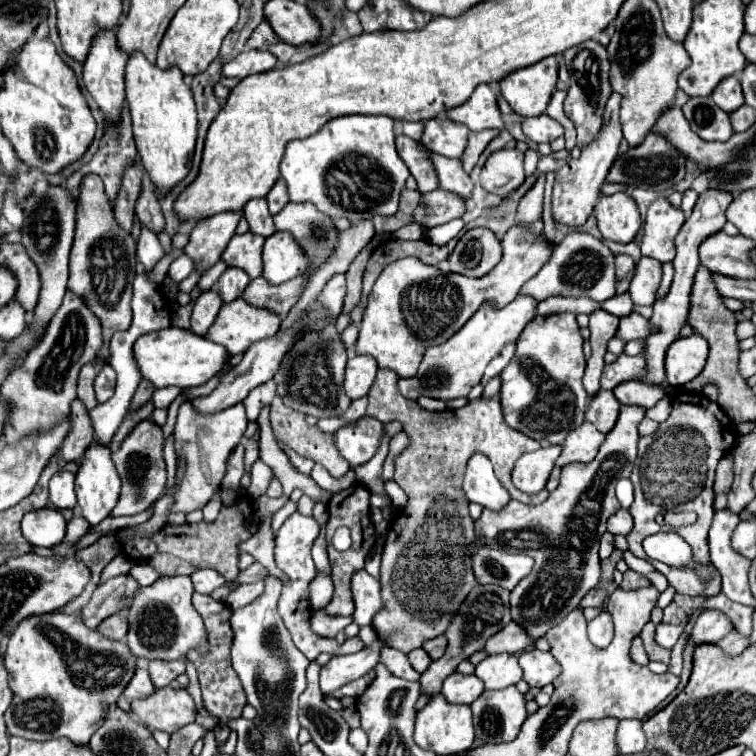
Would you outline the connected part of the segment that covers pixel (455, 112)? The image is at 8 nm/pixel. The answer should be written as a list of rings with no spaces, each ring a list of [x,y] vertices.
[[[480,84],[472,98],[456,108],[450,108],[446,116],[458,124],[468,126],[470,130],[486,130],[486,128],[504,128],[496,94],[488,84]]]

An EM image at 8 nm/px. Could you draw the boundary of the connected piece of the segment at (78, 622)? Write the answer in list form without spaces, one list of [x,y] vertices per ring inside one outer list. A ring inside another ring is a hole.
[[[50,612],[24,618],[8,640],[6,668],[10,674],[10,688],[14,692],[12,704],[4,714],[10,736],[24,736],[26,740],[50,740],[66,736],[80,746],[90,742],[94,730],[98,730],[98,724],[104,720],[106,706],[116,702],[134,674],[132,654],[126,642],[116,642],[104,636],[100,638],[96,630],[84,626],[80,612]]]

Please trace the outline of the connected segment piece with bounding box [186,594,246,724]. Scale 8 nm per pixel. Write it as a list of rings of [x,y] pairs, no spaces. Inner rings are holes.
[[[194,594],[192,602],[194,602],[194,608],[200,612],[200,616],[204,618],[204,626],[206,626],[208,638],[210,638],[210,652],[206,656],[198,654],[198,652],[190,652],[186,656],[186,660],[196,666],[200,686],[204,690],[212,690],[214,692],[214,696],[208,696],[208,700],[206,700],[206,706],[210,710],[210,716],[214,716],[218,720],[218,724],[226,724],[226,720],[240,718],[242,716],[242,708],[246,706],[246,694],[242,690],[242,684],[240,684],[238,676],[234,674],[234,668],[230,666],[232,630],[230,630],[228,618],[230,618],[232,612],[230,612],[230,608],[224,602],[218,602],[212,596]]]

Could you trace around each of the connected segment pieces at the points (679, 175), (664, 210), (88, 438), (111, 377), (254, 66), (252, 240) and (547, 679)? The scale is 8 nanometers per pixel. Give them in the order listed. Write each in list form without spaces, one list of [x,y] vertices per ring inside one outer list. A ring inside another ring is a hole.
[[[650,132],[644,138],[642,146],[634,146],[626,154],[622,154],[614,160],[614,166],[610,168],[606,182],[616,182],[616,184],[630,186],[630,188],[662,192],[662,190],[674,188],[684,178],[684,172],[686,172],[686,158],[682,154],[678,154],[678,150],[674,150],[674,146],[668,144],[662,136]]]
[[[658,198],[648,208],[642,236],[642,254],[660,262],[670,262],[676,254],[674,238],[684,224],[682,210],[674,208],[668,200]]]
[[[74,400],[70,406],[70,436],[62,444],[64,460],[80,460],[88,444],[94,440],[94,430],[90,426],[90,414],[82,400]]]
[[[108,364],[104,366],[104,370],[96,376],[94,380],[94,390],[96,390],[96,400],[98,404],[108,402],[114,394],[114,386],[116,386],[116,374],[108,368]]]
[[[244,50],[242,54],[238,54],[238,58],[230,60],[226,66],[222,66],[222,76],[246,78],[250,74],[268,72],[276,64],[278,64],[276,56],[270,54],[268,50]]]
[[[242,234],[242,236],[232,236],[230,244],[226,246],[222,260],[226,262],[226,266],[234,266],[234,268],[242,268],[250,278],[258,278],[262,274],[262,244],[264,238],[256,236],[256,234]]]
[[[540,650],[522,652],[520,666],[524,670],[524,680],[536,688],[550,684],[560,674],[560,666],[550,652],[540,652]]]

